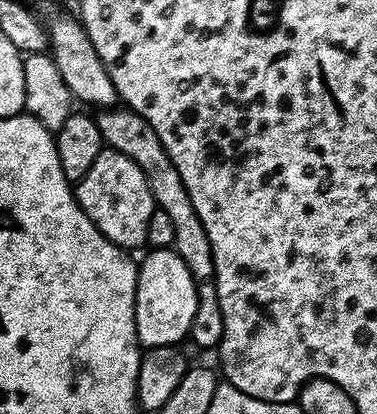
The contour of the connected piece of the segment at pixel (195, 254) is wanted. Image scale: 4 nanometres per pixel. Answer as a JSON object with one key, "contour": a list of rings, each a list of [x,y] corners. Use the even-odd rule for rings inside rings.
{"contour":[[[108,108],[103,112],[97,113],[95,120],[100,125],[105,147],[130,156],[130,160],[134,160],[134,164],[138,164],[138,168],[142,168],[152,193],[152,199],[156,201],[159,209],[166,212],[166,216],[170,216],[171,222],[174,223],[172,246],[178,252],[178,256],[182,256],[182,260],[186,260],[186,268],[190,268],[190,276],[194,276],[194,280],[197,282],[196,295],[200,301],[198,308],[194,312],[194,324],[192,325],[192,333],[190,335],[191,341],[196,341],[204,350],[210,349],[211,346],[212,349],[219,347],[222,340],[224,321],[222,320],[222,308],[218,304],[218,296],[216,295],[214,256],[210,252],[210,240],[206,236],[206,228],[202,224],[202,220],[198,220],[198,212],[194,212],[194,204],[190,204],[190,196],[182,184],[182,176],[178,176],[178,168],[174,168],[166,148],[162,148],[162,140],[158,140],[158,132],[154,132],[154,128],[150,128],[150,124],[146,124],[146,120],[142,116],[135,114],[134,111],[127,108]]]}

